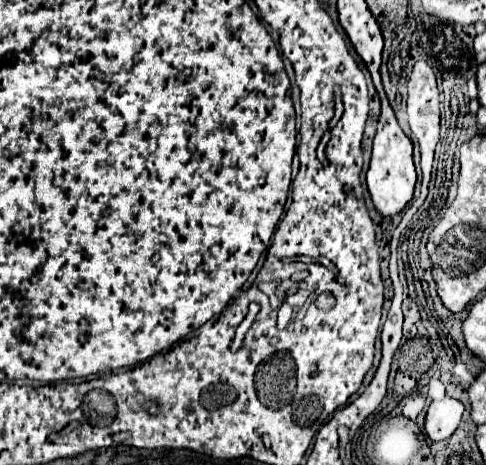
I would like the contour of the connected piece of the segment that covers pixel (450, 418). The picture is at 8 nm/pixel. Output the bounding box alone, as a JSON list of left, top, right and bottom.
[425,397,463,441]

